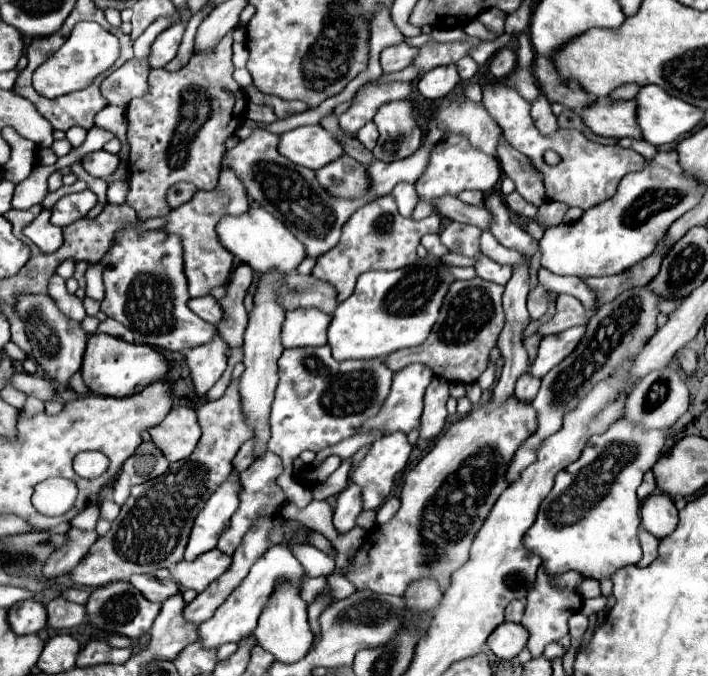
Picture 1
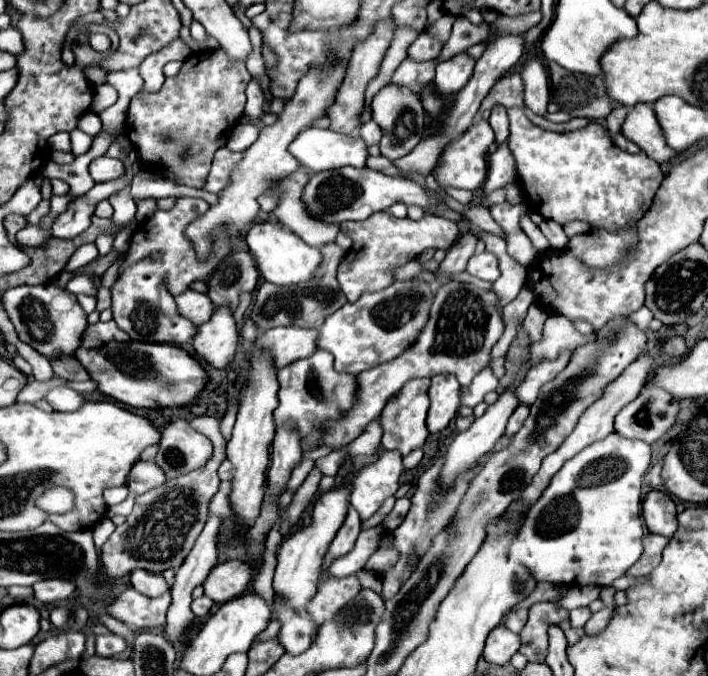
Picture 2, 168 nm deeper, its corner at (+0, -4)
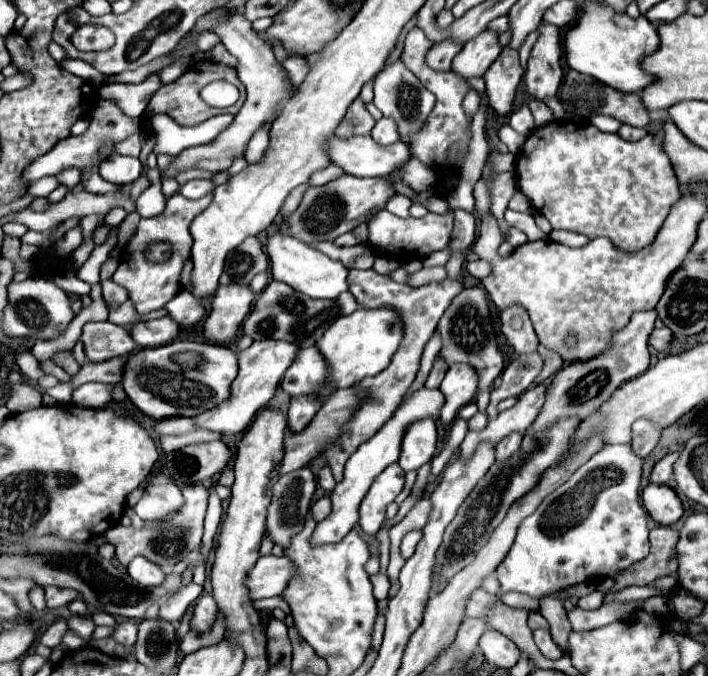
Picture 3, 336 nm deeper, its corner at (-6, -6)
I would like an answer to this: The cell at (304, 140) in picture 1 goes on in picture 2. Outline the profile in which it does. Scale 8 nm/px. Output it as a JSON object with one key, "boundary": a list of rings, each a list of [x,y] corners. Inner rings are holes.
{"boundary":[[[319,127],[301,131],[299,137],[289,145],[289,151],[299,159],[301,165],[315,173],[337,167],[363,169],[369,157],[367,145],[361,137]]]}

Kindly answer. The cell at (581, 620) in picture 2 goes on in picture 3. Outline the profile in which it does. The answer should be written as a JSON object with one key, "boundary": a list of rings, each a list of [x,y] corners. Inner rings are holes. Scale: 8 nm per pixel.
{"boundary":[[[593,591],[593,593],[585,595],[585,597],[581,597],[579,603],[577,603],[577,607],[579,609],[599,609],[603,605],[603,597],[605,595],[601,591]]]}

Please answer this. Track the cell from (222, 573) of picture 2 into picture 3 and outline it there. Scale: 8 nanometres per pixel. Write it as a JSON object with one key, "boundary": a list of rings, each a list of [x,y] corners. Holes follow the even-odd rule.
{"boundary":[[[261,555],[253,565],[253,569],[247,573],[245,587],[251,599],[277,597],[287,587],[291,575],[293,575],[293,567],[285,555],[283,557]]]}

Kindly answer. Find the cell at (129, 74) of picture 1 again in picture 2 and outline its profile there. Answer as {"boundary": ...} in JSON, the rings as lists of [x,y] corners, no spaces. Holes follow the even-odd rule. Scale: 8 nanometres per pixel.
{"boundary":[[[103,83],[103,85],[95,87],[95,95],[93,95],[93,113],[99,115],[99,113],[105,111],[107,107],[111,107],[115,101],[117,101],[117,91],[115,91],[111,85]]]}

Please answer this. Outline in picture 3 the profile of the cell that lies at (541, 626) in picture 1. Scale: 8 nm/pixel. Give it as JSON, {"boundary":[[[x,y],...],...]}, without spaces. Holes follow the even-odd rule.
{"boundary":[[[535,629],[533,631],[533,637],[535,637],[535,643],[539,647],[539,651],[547,657],[547,659],[559,659],[563,653],[561,649],[553,643],[551,635],[549,635],[549,629]]]}

